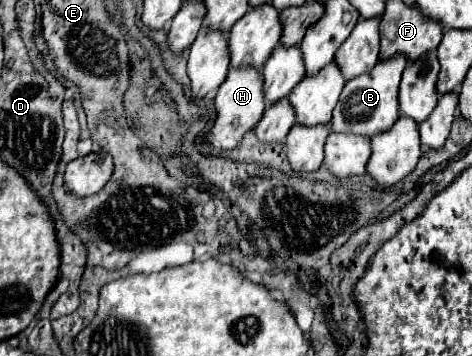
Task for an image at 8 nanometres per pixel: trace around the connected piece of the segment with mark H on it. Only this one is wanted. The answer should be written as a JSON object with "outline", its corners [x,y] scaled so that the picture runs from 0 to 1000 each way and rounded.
{"outline":[[[502,188],[502,194],[485,194],[485,211],[477,222],[477,233],[464,244],[460,272],[456,272],[456,306],[460,306],[460,340],[447,362],[447,374],[439,379],[439,402],[447,407],[451,424],[460,419],[494,419],[502,402],[511,402],[515,379],[540,357],[549,346],[549,334],[557,329],[566,289],[561,289],[561,267],[557,267],[557,211],[553,194],[544,188]]]}

